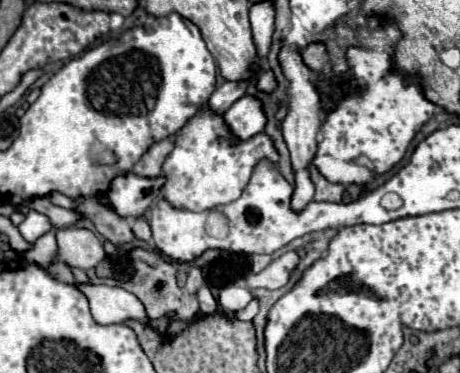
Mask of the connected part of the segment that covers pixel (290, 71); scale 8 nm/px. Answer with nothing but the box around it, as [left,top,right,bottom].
[279,40,323,210]

